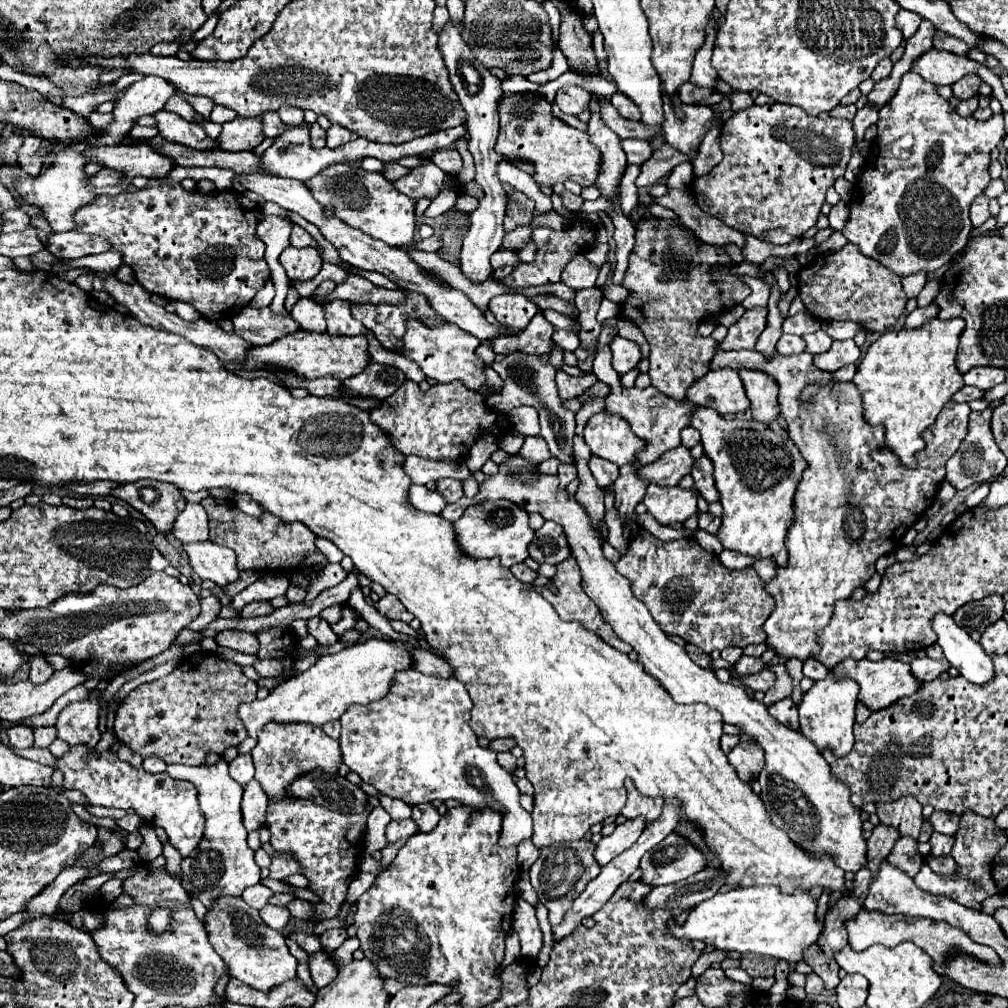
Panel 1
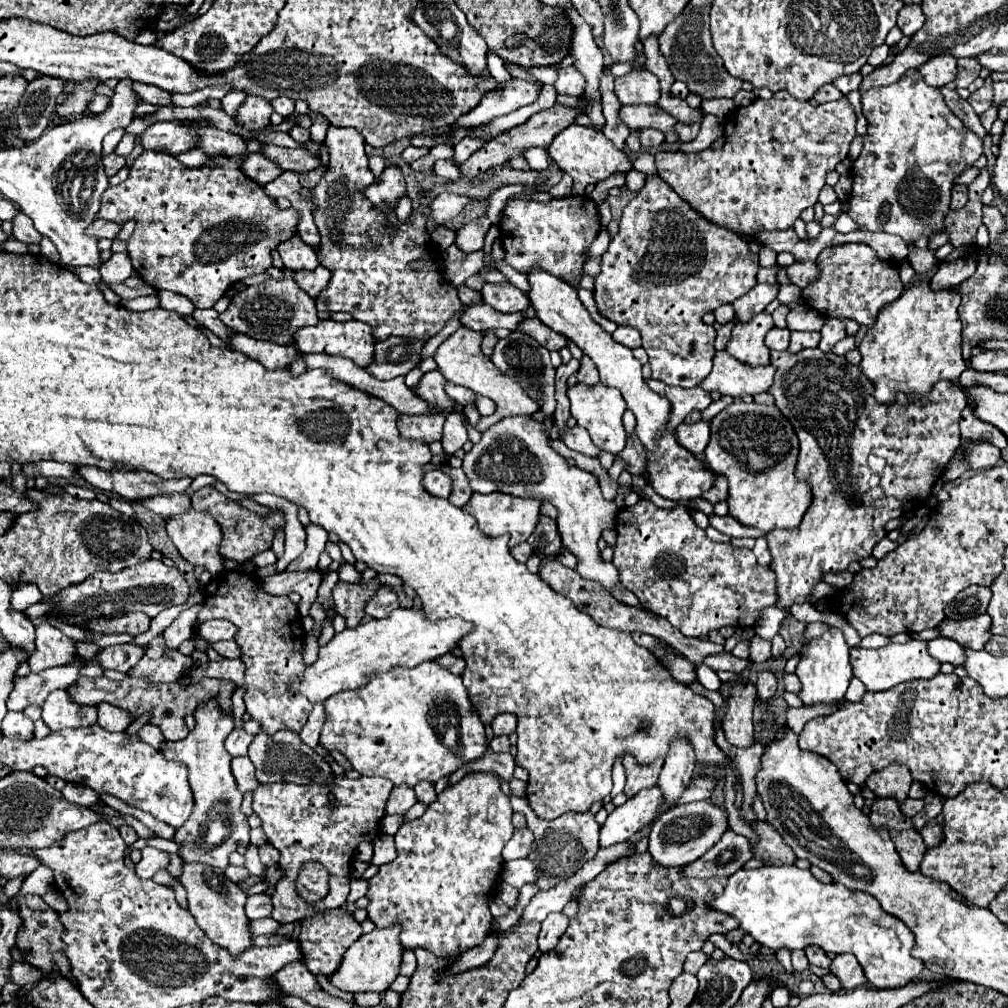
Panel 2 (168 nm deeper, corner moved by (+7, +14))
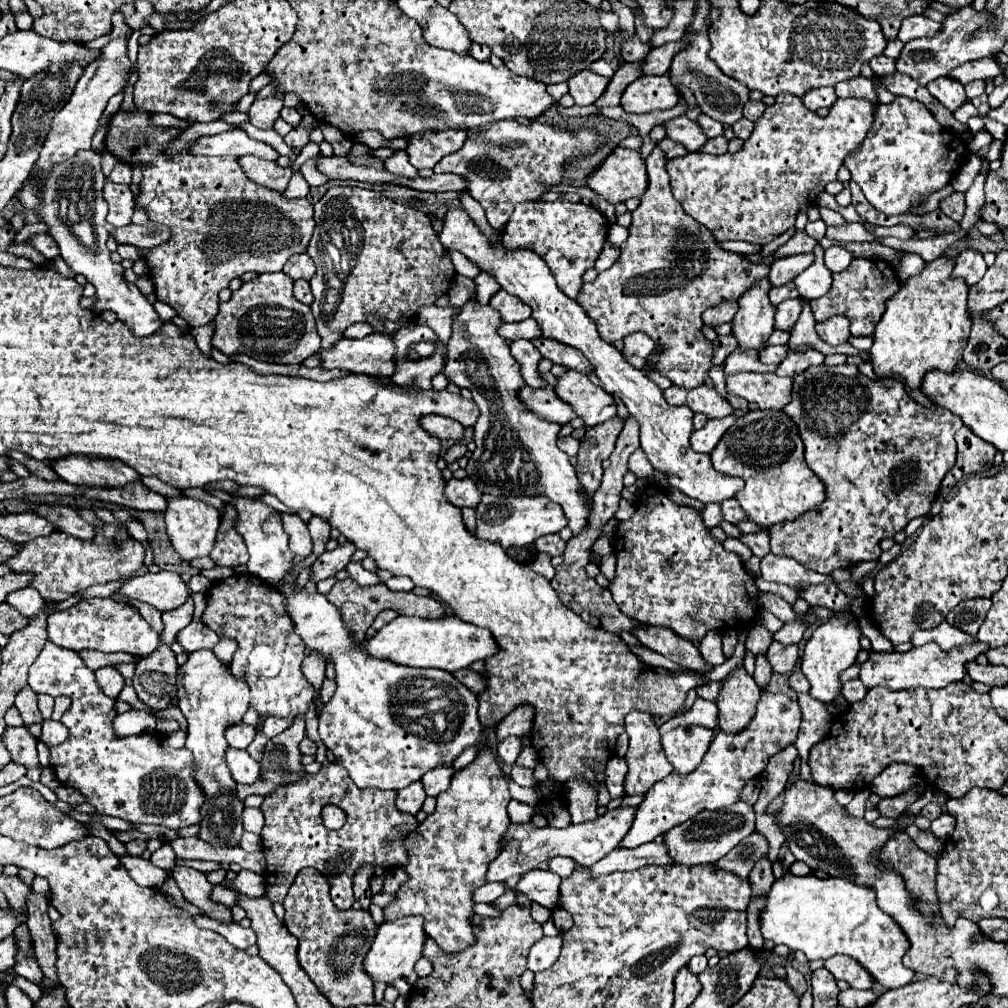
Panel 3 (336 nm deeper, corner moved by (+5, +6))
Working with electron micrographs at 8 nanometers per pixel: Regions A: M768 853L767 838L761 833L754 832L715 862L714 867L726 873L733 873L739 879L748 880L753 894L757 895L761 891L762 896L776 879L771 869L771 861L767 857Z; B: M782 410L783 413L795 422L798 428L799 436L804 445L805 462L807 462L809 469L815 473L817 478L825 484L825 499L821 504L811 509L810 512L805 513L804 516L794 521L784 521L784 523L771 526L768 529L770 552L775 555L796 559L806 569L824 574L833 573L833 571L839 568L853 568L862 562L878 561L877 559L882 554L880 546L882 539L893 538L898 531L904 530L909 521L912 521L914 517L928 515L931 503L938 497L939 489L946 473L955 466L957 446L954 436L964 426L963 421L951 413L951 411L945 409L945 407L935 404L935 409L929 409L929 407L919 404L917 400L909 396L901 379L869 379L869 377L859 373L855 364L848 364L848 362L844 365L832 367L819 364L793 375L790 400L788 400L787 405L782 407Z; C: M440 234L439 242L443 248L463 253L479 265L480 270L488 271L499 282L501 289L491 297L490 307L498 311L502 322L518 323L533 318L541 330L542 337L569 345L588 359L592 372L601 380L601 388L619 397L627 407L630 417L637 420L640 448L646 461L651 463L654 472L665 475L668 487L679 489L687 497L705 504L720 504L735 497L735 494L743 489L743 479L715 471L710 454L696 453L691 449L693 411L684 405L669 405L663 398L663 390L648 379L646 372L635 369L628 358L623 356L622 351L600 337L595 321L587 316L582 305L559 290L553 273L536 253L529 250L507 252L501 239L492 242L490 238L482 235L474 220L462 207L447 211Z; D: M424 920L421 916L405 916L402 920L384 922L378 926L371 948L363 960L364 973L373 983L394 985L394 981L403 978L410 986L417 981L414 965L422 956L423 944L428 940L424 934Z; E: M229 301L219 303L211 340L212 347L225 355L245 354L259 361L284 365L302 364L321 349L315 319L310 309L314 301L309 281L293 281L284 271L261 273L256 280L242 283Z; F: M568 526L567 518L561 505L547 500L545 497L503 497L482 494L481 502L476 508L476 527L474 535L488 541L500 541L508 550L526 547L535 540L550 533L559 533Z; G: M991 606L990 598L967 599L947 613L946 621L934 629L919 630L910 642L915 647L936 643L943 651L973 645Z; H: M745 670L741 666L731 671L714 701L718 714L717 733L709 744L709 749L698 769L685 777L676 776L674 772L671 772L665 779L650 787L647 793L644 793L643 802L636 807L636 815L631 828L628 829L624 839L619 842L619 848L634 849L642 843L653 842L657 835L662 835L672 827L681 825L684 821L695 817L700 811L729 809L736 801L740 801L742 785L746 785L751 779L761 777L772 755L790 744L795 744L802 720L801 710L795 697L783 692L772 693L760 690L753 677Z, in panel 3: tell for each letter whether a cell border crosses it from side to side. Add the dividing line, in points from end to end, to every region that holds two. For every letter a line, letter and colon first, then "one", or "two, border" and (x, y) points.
A: two, border (766, 856), (761, 856), (755, 862), (749, 872), (748, 879)
B: one
C: two, border (501, 289), (518, 296), (530, 308), (531, 317)
D: one
E: two, border (294, 282), (292, 293), (297, 299), (309, 306)
F: one
G: two, border (945, 622), (958, 626), (975, 636)
H: two, border (760, 690), (754, 715), (743, 730), (735, 735), (728, 735), (719, 730), (717, 731)

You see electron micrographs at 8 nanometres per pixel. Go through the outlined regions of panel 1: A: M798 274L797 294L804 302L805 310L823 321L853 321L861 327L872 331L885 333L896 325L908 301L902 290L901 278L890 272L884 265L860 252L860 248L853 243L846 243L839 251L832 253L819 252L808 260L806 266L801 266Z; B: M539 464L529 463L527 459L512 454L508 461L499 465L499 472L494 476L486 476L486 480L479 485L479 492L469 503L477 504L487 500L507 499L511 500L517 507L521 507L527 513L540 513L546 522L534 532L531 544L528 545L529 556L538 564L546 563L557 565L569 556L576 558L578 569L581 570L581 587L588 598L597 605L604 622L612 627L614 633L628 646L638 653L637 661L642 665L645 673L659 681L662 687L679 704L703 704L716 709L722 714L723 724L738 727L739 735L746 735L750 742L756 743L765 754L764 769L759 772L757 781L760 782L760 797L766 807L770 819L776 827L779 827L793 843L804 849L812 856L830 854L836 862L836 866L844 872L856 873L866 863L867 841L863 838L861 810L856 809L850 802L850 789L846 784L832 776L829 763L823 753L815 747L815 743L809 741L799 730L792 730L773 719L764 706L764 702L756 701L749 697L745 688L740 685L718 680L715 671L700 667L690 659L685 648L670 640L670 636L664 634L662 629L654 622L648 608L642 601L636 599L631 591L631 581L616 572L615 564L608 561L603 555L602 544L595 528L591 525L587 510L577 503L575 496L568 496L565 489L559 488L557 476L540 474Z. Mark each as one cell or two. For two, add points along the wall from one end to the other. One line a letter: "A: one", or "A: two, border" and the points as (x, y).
A: one
B: two, border (546, 520), (553, 520), (563, 528), (571, 555)

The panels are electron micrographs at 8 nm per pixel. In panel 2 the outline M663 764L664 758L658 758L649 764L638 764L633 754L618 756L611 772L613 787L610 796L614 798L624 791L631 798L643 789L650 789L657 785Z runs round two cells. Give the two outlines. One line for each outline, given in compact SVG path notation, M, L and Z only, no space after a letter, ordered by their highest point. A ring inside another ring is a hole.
M633 754L623 756L623 767L627 783L624 793L629 797L637 795L643 789L650 789L657 785L659 773L663 768L664 758L658 758L649 764L638 764Z
M618 756L614 761L611 776L613 780L613 787L611 788L610 796L614 798L617 794L624 791L625 784L627 783L627 778L625 775L625 769L622 765L623 756Z

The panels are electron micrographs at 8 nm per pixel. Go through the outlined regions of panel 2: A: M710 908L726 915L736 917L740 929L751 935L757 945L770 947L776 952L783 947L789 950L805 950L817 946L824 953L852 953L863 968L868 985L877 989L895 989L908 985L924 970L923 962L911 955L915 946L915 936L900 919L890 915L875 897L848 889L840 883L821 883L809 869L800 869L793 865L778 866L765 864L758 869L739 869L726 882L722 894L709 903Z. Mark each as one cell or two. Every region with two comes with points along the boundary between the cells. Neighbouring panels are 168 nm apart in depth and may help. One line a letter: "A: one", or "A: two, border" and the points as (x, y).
A: one

